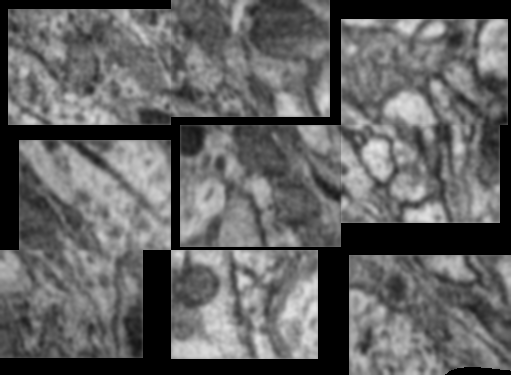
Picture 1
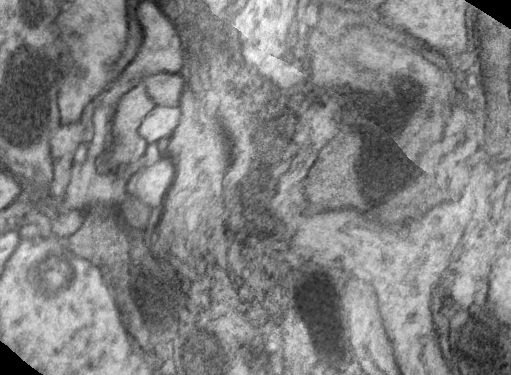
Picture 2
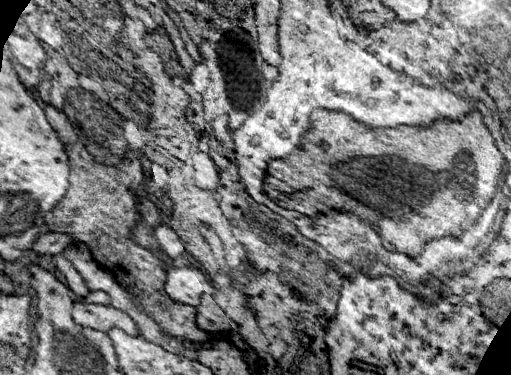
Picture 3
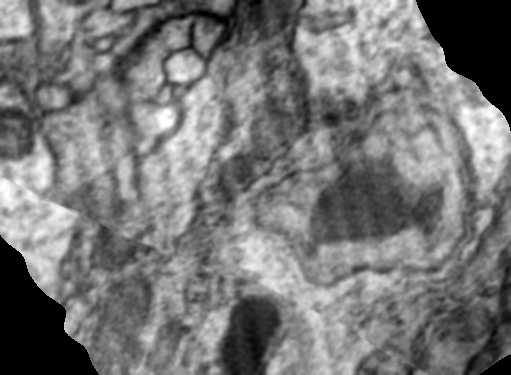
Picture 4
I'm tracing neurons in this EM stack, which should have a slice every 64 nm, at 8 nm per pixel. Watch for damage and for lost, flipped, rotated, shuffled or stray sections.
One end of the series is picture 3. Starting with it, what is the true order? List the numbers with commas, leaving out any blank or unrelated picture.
3, 4, 2, 1

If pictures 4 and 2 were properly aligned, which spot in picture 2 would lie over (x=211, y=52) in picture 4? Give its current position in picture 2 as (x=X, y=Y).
(x=179, y=101)

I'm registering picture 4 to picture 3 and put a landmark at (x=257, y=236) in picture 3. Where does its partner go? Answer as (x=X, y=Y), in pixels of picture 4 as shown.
(x=232, y=158)

